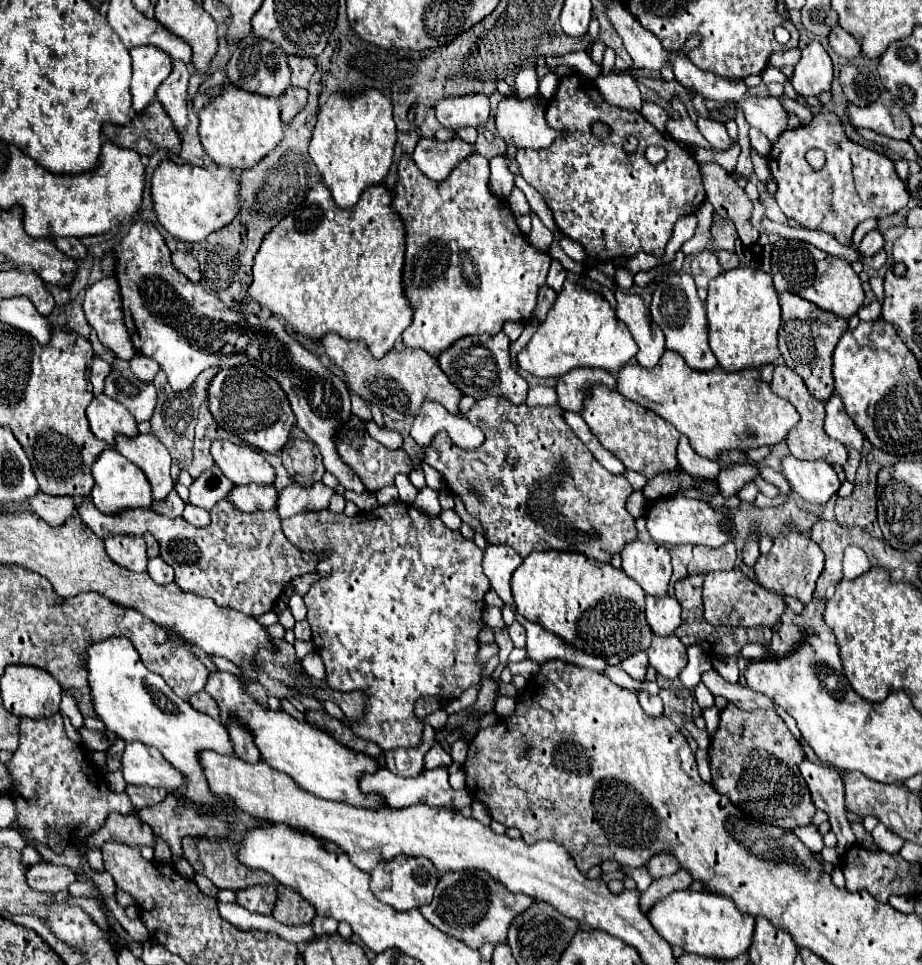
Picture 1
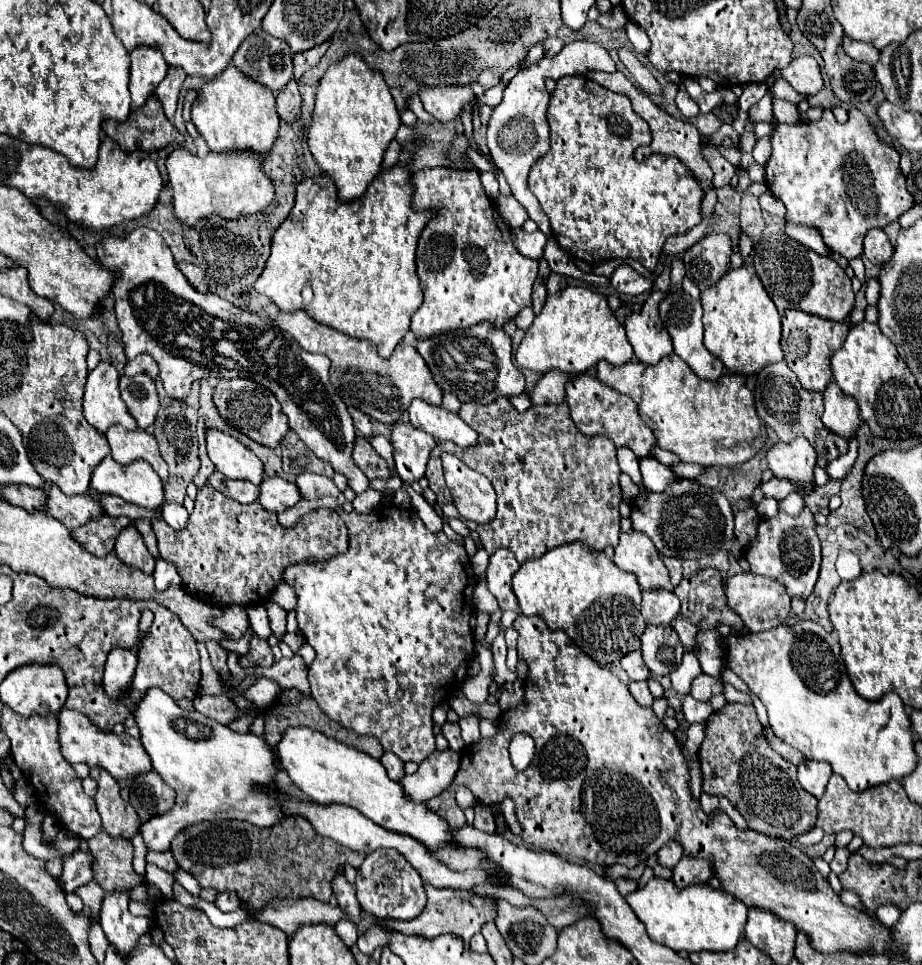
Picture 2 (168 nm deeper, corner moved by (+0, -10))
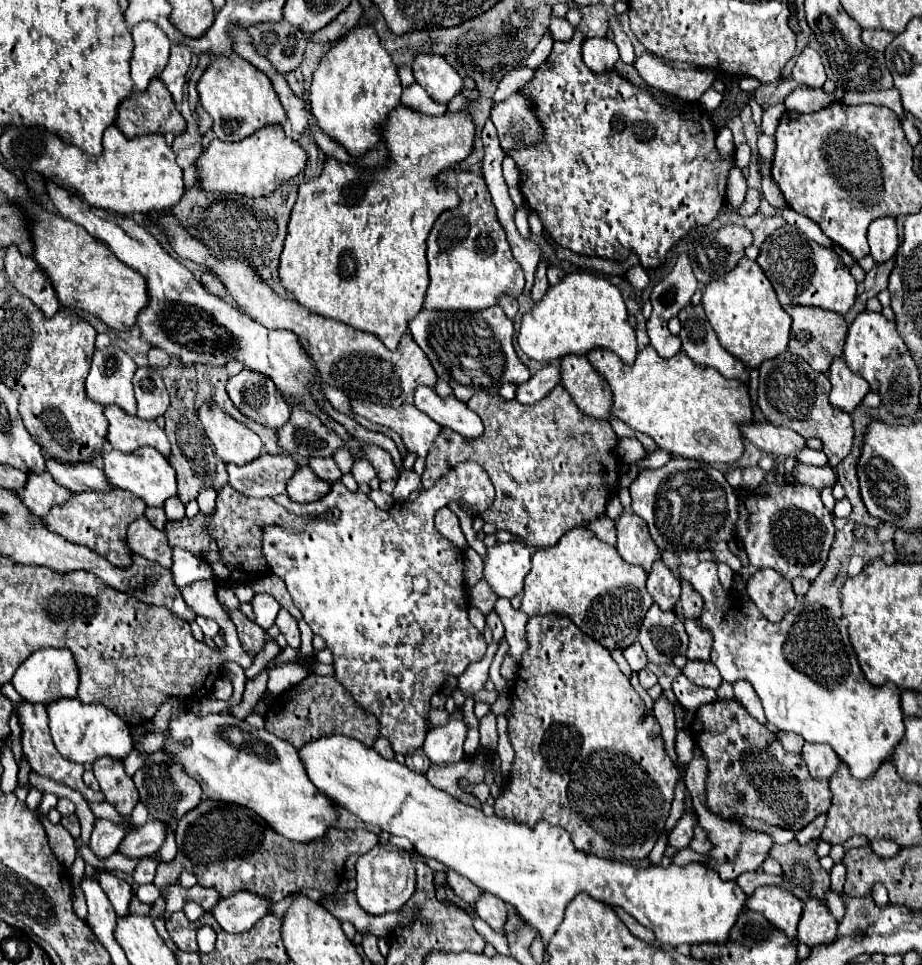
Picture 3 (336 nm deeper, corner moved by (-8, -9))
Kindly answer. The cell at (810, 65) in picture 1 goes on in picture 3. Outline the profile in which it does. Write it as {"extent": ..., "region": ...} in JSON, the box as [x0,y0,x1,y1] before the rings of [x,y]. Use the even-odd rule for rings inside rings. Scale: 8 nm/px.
{"extent":[788,49,826,89],"region":[[[804,49],[798,59],[796,65],[792,69],[792,73],[788,75],[788,79],[794,79],[798,85],[802,87],[810,87],[810,89],[820,89],[826,81],[826,73],[824,73],[824,65],[820,55],[814,49]]]}

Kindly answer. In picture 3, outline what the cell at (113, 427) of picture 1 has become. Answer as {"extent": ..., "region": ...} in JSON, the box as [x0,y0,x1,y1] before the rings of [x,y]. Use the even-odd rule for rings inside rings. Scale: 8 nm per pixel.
{"extent":[86,345,136,415],"region":[[[116,345],[94,351],[92,367],[86,379],[86,395],[94,403],[108,407],[118,405],[128,415],[136,415],[136,399],[132,391],[132,377],[136,363]]]}

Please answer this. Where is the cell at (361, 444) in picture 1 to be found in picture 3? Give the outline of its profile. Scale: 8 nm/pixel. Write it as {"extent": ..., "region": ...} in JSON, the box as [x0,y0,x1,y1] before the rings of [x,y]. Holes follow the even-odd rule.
{"extent":[362,445,398,481],"region":[[[364,445],[362,453],[364,453],[364,459],[368,459],[372,463],[372,467],[376,469],[380,481],[388,481],[388,479],[396,479],[398,477],[398,471],[396,471],[396,467],[392,463],[390,453],[384,451],[382,447],[378,447],[378,445]]]}

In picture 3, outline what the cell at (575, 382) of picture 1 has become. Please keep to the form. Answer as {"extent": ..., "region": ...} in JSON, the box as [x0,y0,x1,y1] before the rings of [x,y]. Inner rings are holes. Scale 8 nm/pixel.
{"extent":[516,363,562,405],"region":[[[556,363],[540,369],[534,377],[528,379],[528,383],[522,383],[516,387],[516,399],[524,405],[538,403],[560,383],[560,375],[562,375],[560,365],[556,365]]]}

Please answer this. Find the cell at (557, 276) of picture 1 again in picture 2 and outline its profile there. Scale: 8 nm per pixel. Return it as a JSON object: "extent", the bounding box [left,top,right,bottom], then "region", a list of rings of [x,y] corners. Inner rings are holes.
{"extent":[546,274,566,294],"region":[[[550,274],[548,276],[548,280],[546,280],[546,288],[548,288],[548,294],[556,294],[556,292],[560,292],[562,288],[566,286],[566,278],[562,276],[562,274]]]}

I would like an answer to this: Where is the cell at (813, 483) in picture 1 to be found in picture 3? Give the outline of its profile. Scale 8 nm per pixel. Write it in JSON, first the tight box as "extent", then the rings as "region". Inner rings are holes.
{"extent":[742,423,808,459],"region":[[[750,423],[742,427],[742,433],[762,451],[784,459],[798,459],[798,453],[808,447],[802,435],[772,423]]]}

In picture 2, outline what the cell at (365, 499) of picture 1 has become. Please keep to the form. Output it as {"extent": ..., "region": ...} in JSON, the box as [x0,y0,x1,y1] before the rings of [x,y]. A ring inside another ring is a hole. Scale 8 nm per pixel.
{"extent":[296,472,338,498],"region":[[[302,472],[296,478],[296,484],[300,488],[302,498],[320,498],[322,494],[332,494],[338,496],[338,488],[328,476],[312,474],[312,472]]]}

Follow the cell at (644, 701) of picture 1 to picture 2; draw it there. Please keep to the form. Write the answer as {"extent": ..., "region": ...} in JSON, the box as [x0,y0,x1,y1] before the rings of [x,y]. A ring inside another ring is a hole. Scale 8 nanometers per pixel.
{"extent":[628,680,654,706],"region":[[[642,680],[642,682],[630,682],[628,688],[630,688],[630,692],[632,692],[632,696],[636,698],[638,704],[642,704],[642,706],[652,706],[654,698],[652,698],[652,694],[650,694],[650,690],[648,690],[648,682],[646,682],[646,680]]]}

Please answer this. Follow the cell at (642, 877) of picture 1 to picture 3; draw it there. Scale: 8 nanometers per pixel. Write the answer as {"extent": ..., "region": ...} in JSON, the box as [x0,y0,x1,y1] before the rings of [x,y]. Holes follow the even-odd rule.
{"extent":[672,848,708,866],"region":[[[691,848],[682,850],[672,857],[672,863],[679,866],[685,866],[691,862],[706,863],[708,861],[708,854],[699,854]]]}

